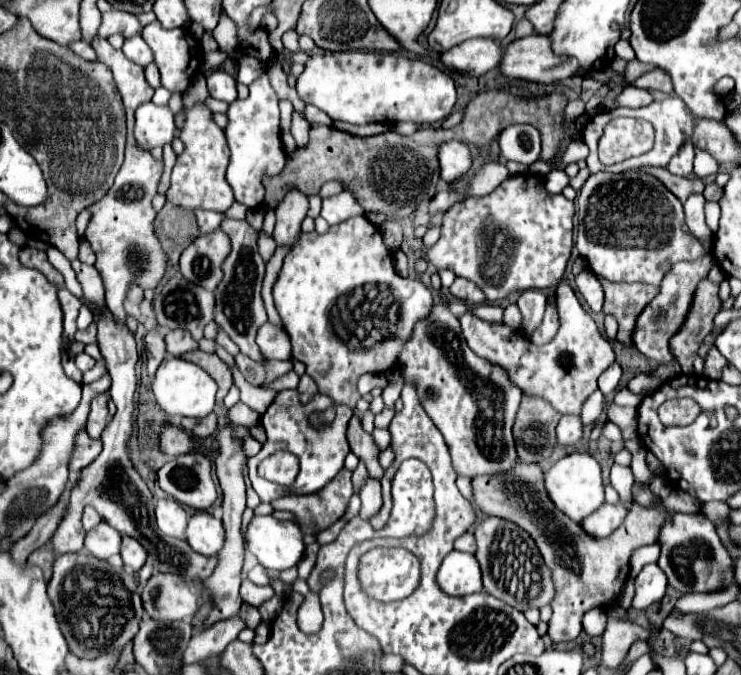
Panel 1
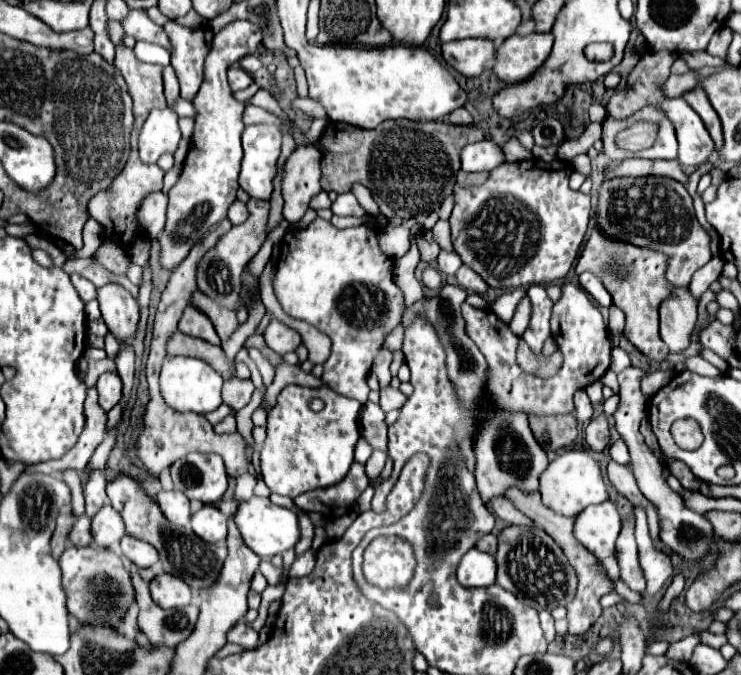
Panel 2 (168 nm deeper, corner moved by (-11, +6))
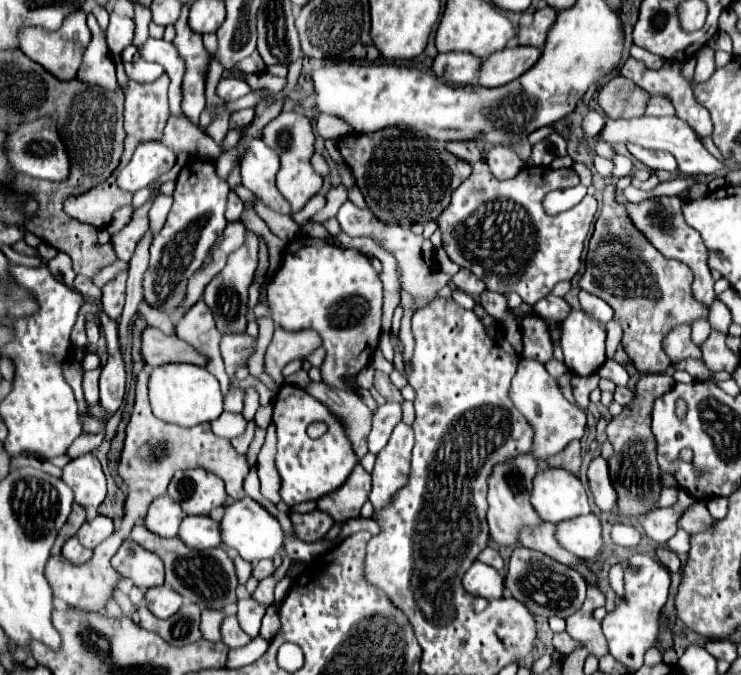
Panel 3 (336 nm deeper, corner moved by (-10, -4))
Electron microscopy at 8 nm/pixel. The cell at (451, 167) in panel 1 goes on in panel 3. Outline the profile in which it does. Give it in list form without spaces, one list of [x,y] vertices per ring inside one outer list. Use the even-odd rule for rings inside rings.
[[[503,145],[491,147],[485,155],[485,163],[489,165],[495,179],[511,179],[523,167],[523,161],[509,147]]]

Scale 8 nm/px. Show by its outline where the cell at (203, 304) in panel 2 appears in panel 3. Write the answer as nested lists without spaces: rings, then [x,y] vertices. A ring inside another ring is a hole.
[[[225,333],[221,339],[221,355],[225,361],[227,375],[233,377],[239,365],[247,363],[247,357],[255,349],[255,339],[247,333]]]

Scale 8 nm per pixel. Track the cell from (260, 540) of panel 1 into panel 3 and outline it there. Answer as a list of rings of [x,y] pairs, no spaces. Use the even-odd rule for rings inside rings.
[[[243,497],[241,501],[227,505],[221,527],[223,527],[223,543],[237,549],[239,555],[253,565],[261,559],[273,559],[285,543],[285,533],[279,521],[251,497]]]

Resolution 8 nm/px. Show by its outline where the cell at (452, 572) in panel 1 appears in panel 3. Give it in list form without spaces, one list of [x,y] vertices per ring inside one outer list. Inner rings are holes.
[[[475,561],[463,575],[463,587],[477,597],[497,599],[503,595],[503,577],[493,567]]]

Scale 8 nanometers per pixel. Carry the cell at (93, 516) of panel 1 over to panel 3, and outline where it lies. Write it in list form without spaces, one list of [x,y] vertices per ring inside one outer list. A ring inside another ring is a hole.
[[[91,453],[71,459],[63,467],[63,481],[73,489],[75,501],[85,509],[97,509],[107,495],[105,473],[99,459]]]

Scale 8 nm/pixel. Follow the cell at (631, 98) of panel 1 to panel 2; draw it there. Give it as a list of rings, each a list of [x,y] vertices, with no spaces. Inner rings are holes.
[[[690,69],[684,75],[670,75],[668,81],[664,83],[664,93],[666,97],[682,97],[688,89],[694,89],[698,83],[698,71]]]

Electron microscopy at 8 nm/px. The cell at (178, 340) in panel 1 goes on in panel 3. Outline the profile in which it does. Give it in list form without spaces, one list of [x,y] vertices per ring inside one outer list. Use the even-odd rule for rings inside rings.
[[[201,299],[179,319],[175,333],[179,339],[193,345],[197,351],[201,351],[209,359],[209,363],[207,363],[209,373],[213,373],[219,379],[221,391],[227,393],[231,379],[225,373],[223,359],[219,353],[221,335],[215,327],[215,319],[213,319],[209,307]]]

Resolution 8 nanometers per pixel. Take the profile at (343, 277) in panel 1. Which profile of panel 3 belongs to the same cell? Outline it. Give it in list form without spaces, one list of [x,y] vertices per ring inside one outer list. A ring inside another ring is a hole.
[[[313,237],[295,239],[285,247],[283,263],[267,287],[267,297],[275,325],[283,327],[285,331],[313,329],[321,335],[323,347],[327,351],[325,363],[321,365],[323,383],[343,391],[353,391],[347,379],[353,379],[361,369],[367,367],[373,351],[377,349],[381,335],[383,295],[381,295],[381,283],[377,271],[373,269],[369,259],[357,249],[345,249],[335,243],[327,243],[323,239],[313,239]]]

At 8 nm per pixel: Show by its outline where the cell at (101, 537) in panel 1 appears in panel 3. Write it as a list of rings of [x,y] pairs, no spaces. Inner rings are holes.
[[[95,515],[93,519],[85,521],[83,527],[79,529],[77,537],[81,541],[83,547],[87,549],[95,549],[97,545],[101,545],[105,539],[109,539],[113,535],[115,527],[113,527],[113,521],[105,515]]]

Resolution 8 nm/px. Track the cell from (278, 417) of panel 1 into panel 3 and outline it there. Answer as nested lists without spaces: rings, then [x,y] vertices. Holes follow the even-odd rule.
[[[281,385],[275,405],[273,405],[273,421],[277,425],[277,457],[275,467],[281,477],[281,501],[289,507],[303,501],[317,501],[319,497],[339,489],[349,473],[353,471],[357,459],[351,449],[351,441],[347,439],[345,425],[339,417],[335,417],[323,403],[307,395],[303,389],[295,385]],[[313,421],[325,421],[327,433],[319,439],[311,439],[307,435],[307,427]]]

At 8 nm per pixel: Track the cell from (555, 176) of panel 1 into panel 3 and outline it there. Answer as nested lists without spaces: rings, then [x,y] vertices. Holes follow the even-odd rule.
[[[579,183],[577,187],[569,187],[569,189],[559,189],[559,191],[551,191],[543,205],[547,215],[557,215],[561,211],[567,211],[571,207],[575,207],[583,197],[587,195],[587,187]]]

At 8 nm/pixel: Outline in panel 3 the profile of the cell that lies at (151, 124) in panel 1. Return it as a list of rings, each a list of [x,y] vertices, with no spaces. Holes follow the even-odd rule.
[[[161,139],[143,141],[135,149],[131,163],[119,173],[117,183],[125,191],[135,193],[135,191],[147,187],[159,175],[171,171],[171,167],[175,165],[175,159],[177,159],[175,151],[171,147],[167,147]]]

